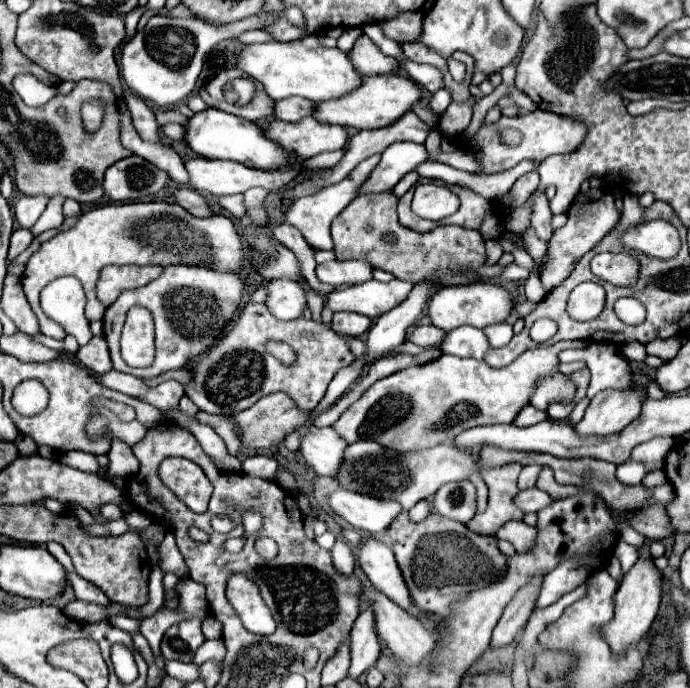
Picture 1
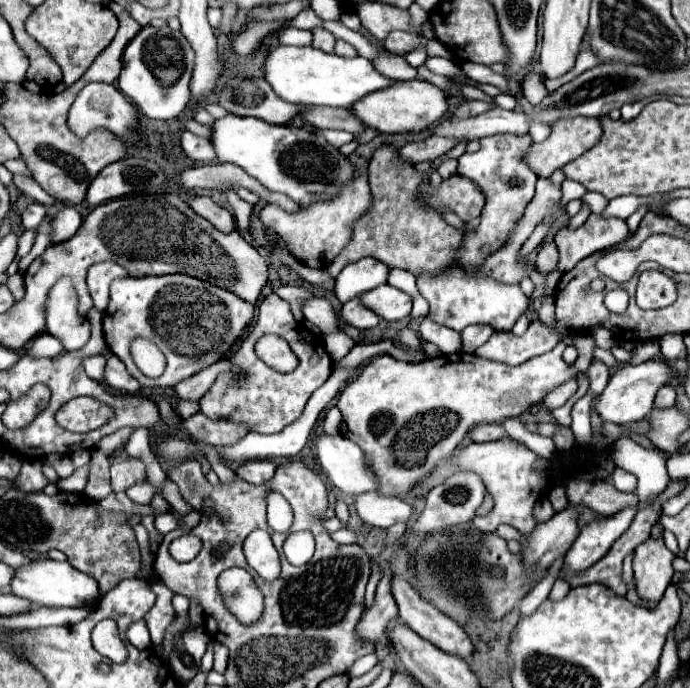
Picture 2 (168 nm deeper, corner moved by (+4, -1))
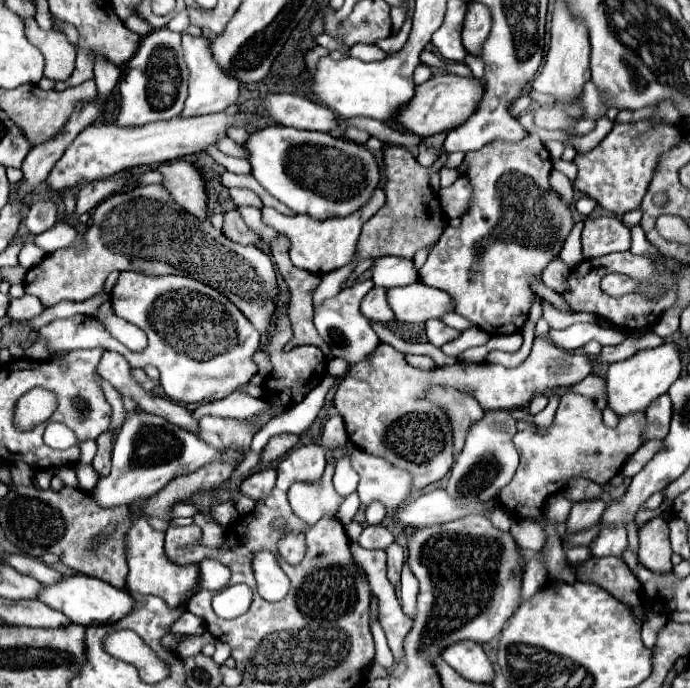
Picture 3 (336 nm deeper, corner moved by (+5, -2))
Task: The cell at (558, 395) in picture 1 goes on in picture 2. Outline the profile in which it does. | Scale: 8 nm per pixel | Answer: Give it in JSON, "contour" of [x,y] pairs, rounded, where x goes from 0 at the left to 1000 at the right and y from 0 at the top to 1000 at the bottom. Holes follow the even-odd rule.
{"contour":[[[826,551],[826,554],[820,554],[820,557],[803,563],[803,565],[783,583],[783,589],[791,592],[791,594],[809,594],[809,592],[814,592],[814,589],[835,571],[835,565],[838,565],[835,551]]]}

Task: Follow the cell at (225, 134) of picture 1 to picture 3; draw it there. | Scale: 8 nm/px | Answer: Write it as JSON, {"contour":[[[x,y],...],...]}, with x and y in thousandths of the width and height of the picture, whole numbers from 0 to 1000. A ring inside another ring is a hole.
{"contour":[[[390,183],[367,192],[355,215],[370,262],[428,311],[445,311],[457,320],[500,317],[517,308],[552,262],[549,238],[535,215],[474,192]]]}

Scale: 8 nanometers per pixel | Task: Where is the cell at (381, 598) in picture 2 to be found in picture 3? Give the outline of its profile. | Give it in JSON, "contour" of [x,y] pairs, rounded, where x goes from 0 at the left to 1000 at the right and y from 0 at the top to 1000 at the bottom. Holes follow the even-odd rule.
{"contour":[[[575,788],[564,791],[564,794],[558,797],[558,802],[561,802],[564,843],[567,843],[570,849],[575,849],[575,843],[578,843],[578,834],[581,834],[581,826],[584,826],[584,817],[587,817],[587,802],[584,802],[584,797],[581,797]]]}

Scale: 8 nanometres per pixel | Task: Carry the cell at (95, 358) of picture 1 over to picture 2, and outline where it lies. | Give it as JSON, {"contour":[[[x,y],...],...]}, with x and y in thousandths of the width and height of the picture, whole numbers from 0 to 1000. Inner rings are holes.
{"contour":[[[151,507],[145,513],[154,522],[154,533],[151,533],[151,554],[162,563],[162,565],[174,565],[180,571],[200,571],[203,557],[183,539],[183,533],[177,531],[177,525],[171,525],[171,519],[165,519],[162,510]]]}

